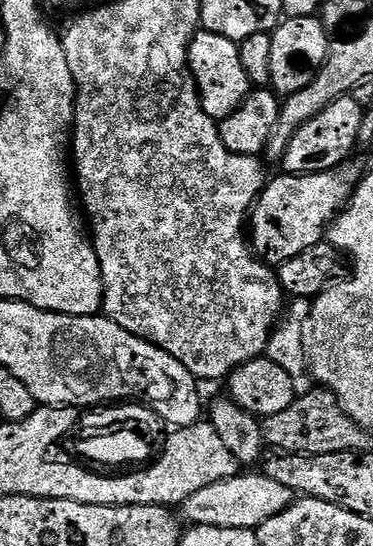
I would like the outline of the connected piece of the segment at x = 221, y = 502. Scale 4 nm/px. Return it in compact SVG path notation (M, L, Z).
M240 472L229 480L217 480L217 484L209 484L209 488L201 488L201 492L193 492L181 503L181 518L184 523L196 526L216 526L217 528L237 528L238 530L258 530L265 520L285 512L296 501L297 496L285 484L277 484L262 472Z

